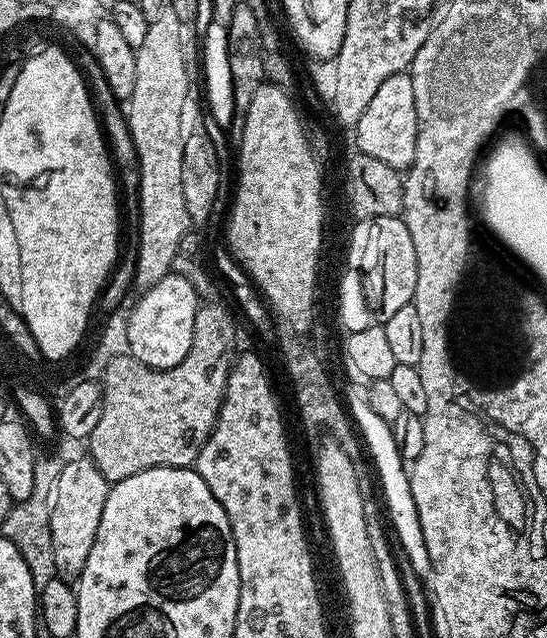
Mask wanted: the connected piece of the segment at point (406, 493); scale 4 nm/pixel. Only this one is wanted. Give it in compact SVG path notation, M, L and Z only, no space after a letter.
M358 383L348 386L346 393L347 404L352 405L352 411L357 425L360 427L363 444L366 445L372 455L375 469L378 471L378 479L384 493L384 499L390 513L392 525L396 535L406 553L406 557L413 571L422 578L423 582L429 583L432 579L431 559L428 558L427 547L424 544L424 535L420 529L419 515L416 512L416 499L412 497L409 472L405 461L403 461L396 447L393 430L386 422L369 407L365 388Z

